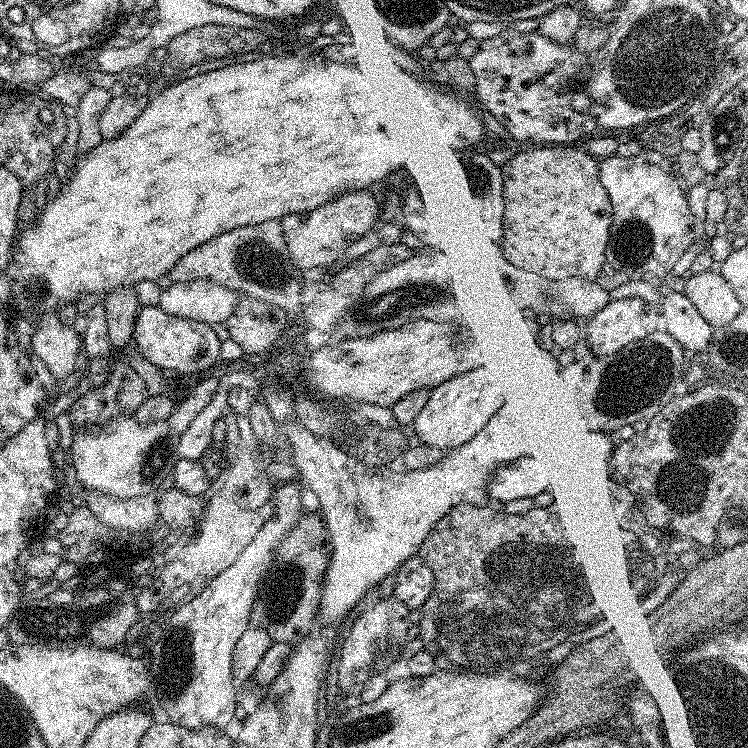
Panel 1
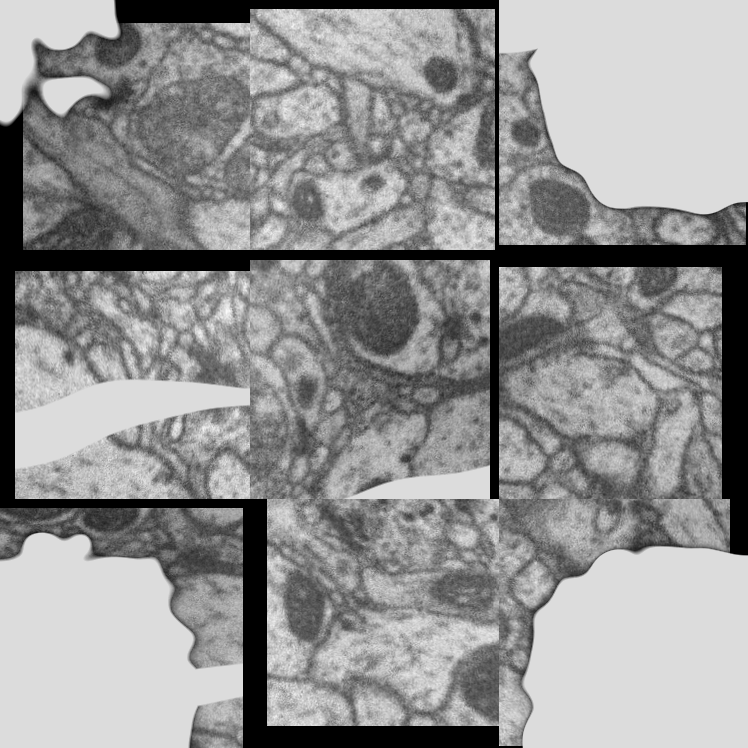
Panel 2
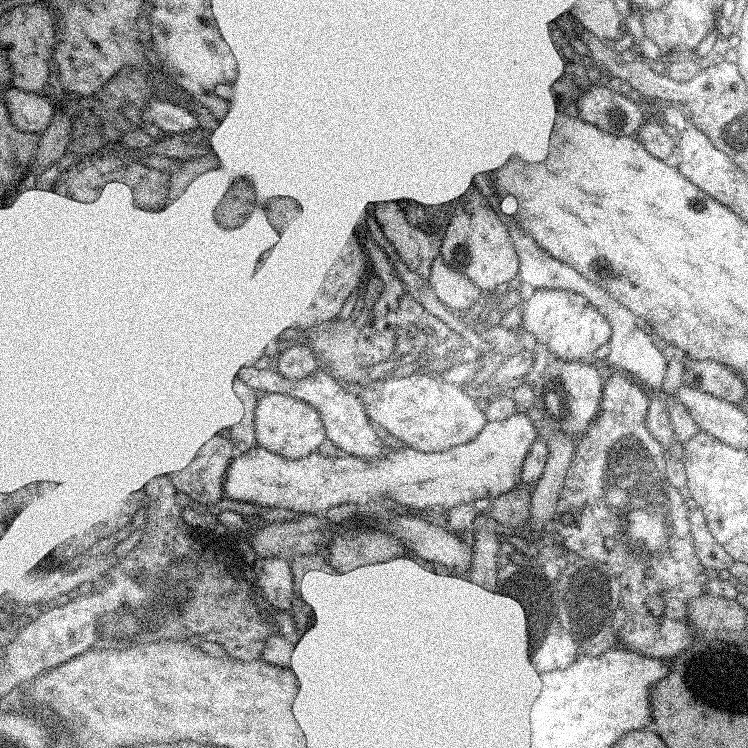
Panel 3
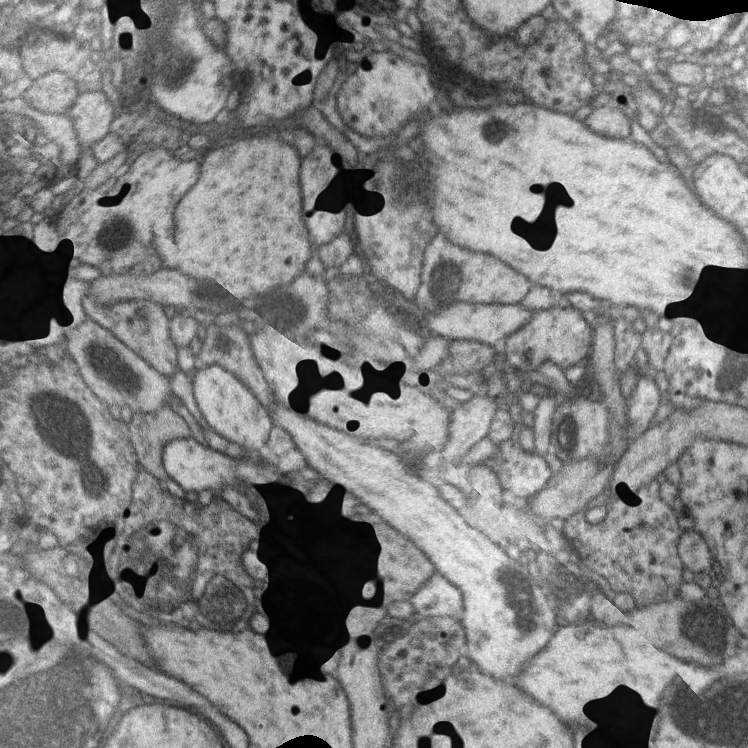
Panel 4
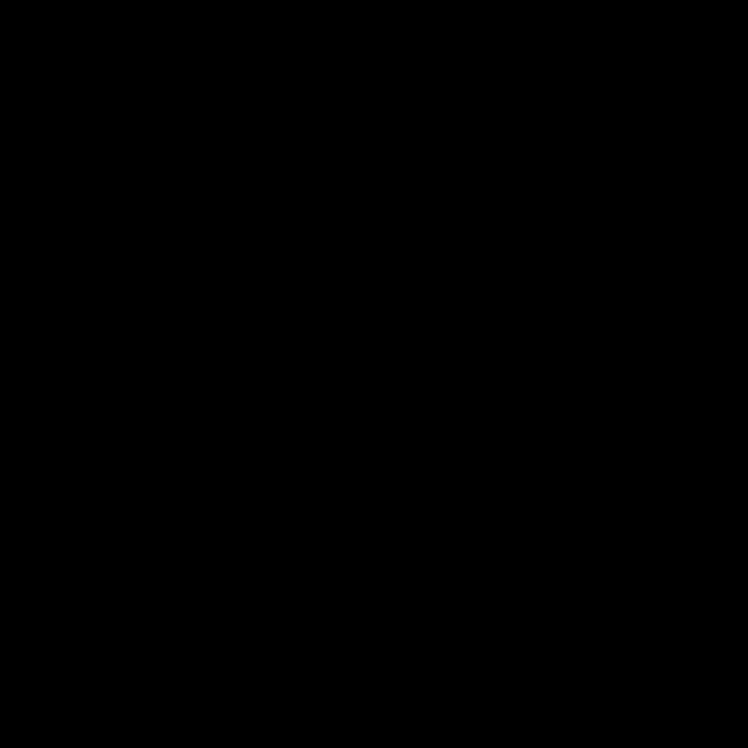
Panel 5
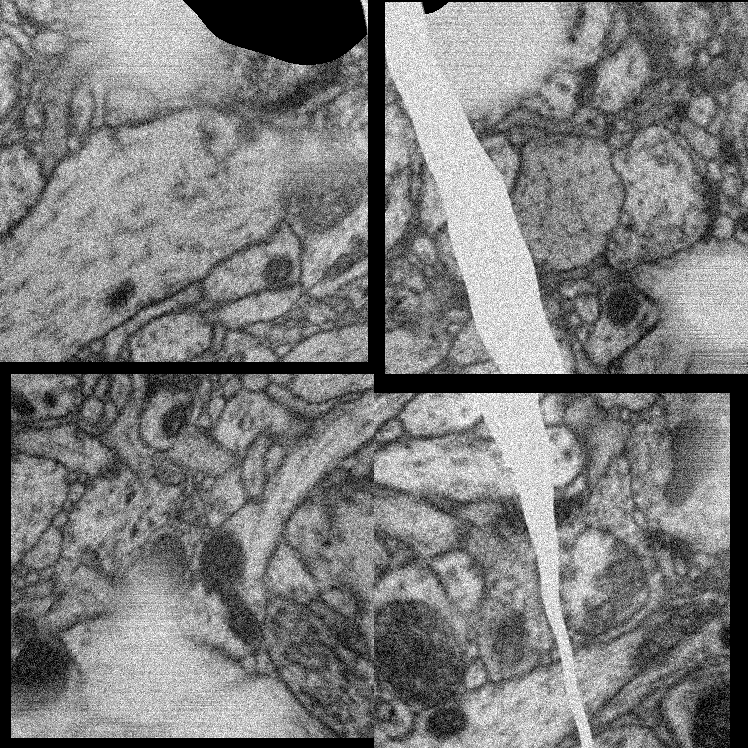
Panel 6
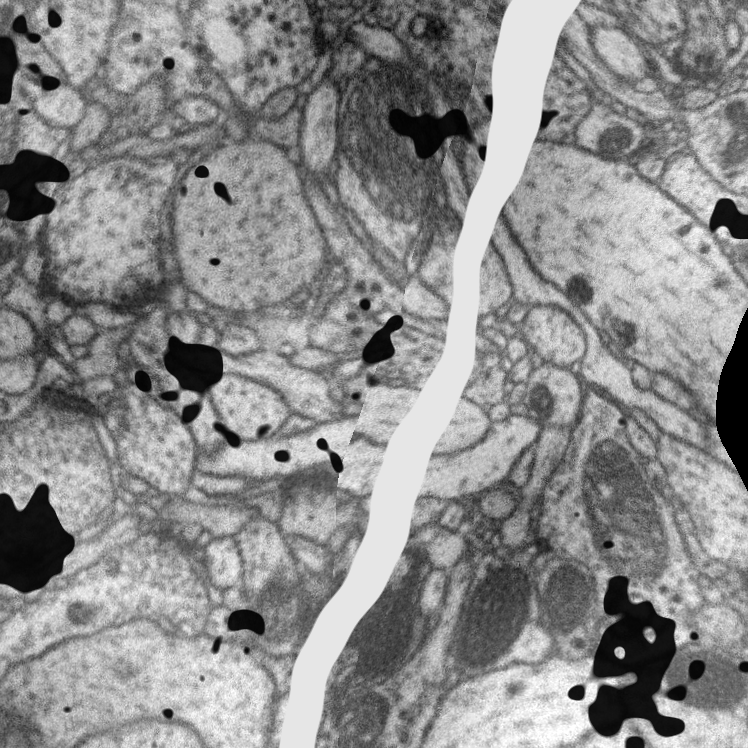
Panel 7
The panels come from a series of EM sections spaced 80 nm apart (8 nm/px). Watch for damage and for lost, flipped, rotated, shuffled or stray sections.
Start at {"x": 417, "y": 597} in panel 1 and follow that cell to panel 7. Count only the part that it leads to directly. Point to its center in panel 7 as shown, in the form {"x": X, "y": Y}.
{"x": 220, "y": 559}

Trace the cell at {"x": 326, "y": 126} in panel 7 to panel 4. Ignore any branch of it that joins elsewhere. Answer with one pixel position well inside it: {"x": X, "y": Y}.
{"x": 322, "y": 182}

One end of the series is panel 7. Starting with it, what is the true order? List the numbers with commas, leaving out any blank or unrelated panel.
7, 3, 6, 4, 2, 1

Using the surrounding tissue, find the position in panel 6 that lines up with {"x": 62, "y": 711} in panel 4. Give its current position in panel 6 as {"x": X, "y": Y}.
{"x": 716, "y": 719}

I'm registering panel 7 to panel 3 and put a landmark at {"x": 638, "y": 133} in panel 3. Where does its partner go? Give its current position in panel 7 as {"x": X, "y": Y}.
{"x": 634, "y": 155}

